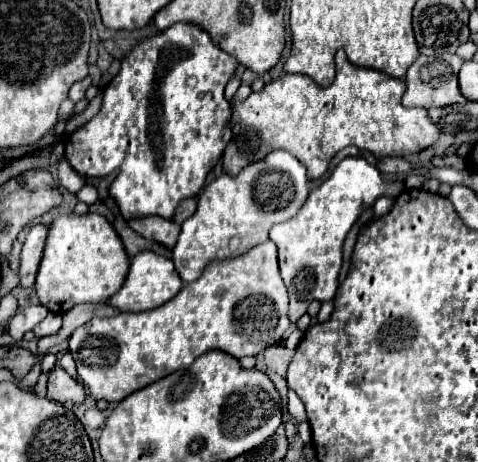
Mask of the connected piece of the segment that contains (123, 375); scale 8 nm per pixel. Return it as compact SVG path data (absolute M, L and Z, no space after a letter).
M265 241L241 257L213 261L205 269L203 277L187 283L177 293L177 297L157 309L143 313L119 313L115 317L95 317L89 321L89 325L83 325L71 335L69 353L73 355L77 363L77 375L89 393L97 401L105 399L113 403L125 399L137 389L147 387L149 383L155 383L157 379L163 379L173 371L189 367L193 359L213 349L221 349L237 359L245 355L259 355L267 347L275 345L289 329L291 323L287 319L287 309L289 297L277 267L277 247L275 243Z

